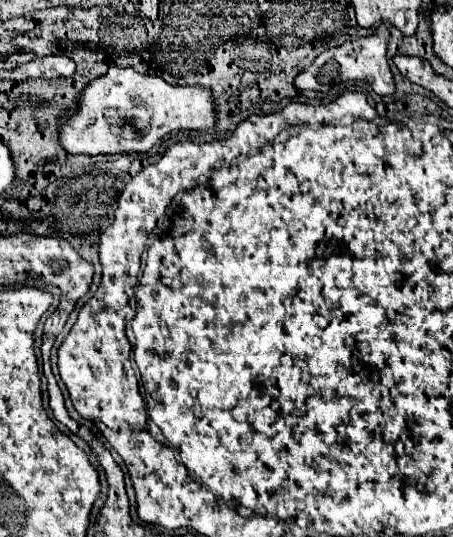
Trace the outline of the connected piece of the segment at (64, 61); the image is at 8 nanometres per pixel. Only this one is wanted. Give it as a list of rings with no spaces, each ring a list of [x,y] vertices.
[[[46,56],[40,58],[40,74],[44,78],[58,78],[58,76],[72,76],[76,64],[68,56]]]

